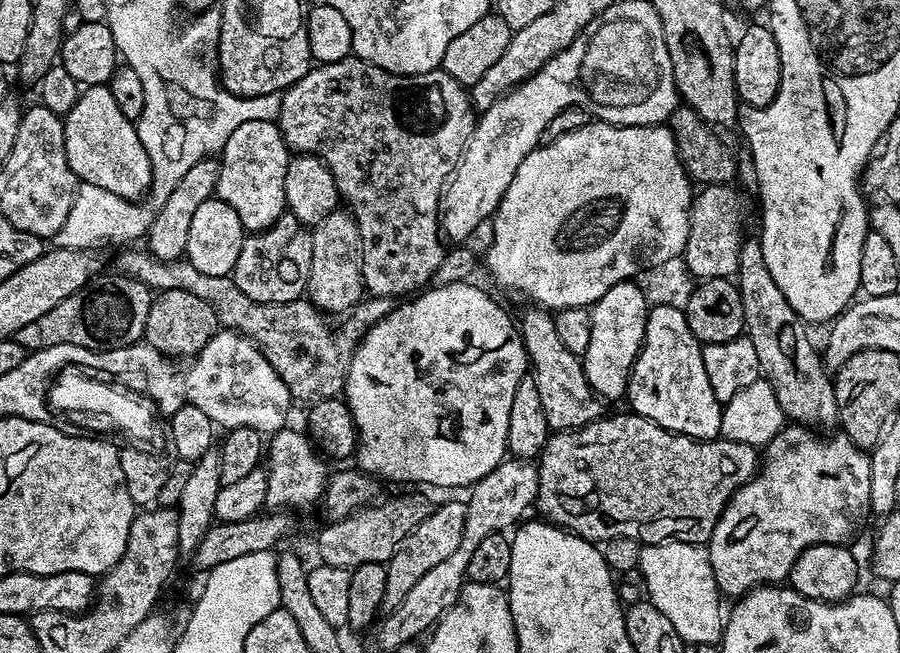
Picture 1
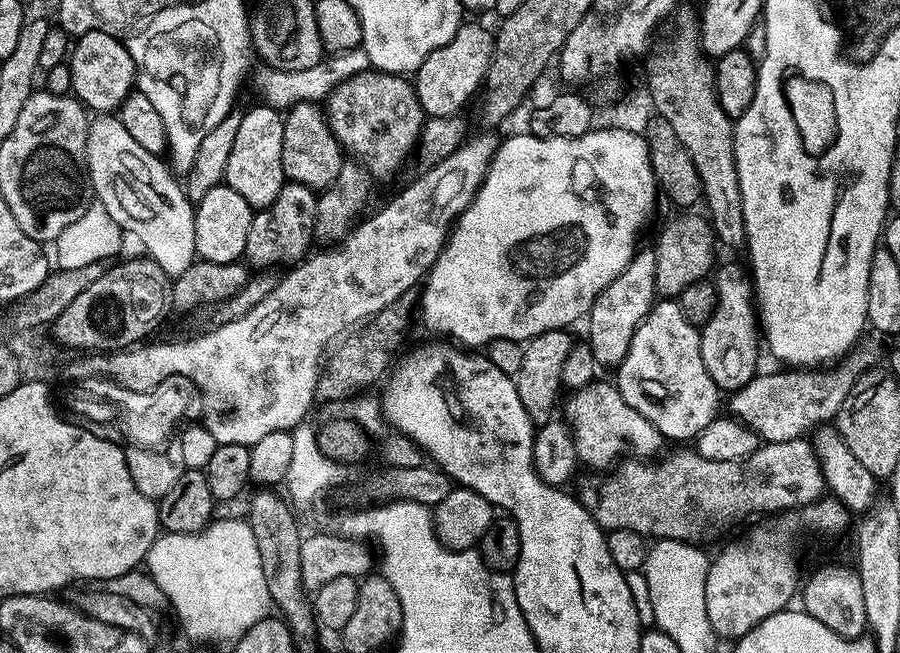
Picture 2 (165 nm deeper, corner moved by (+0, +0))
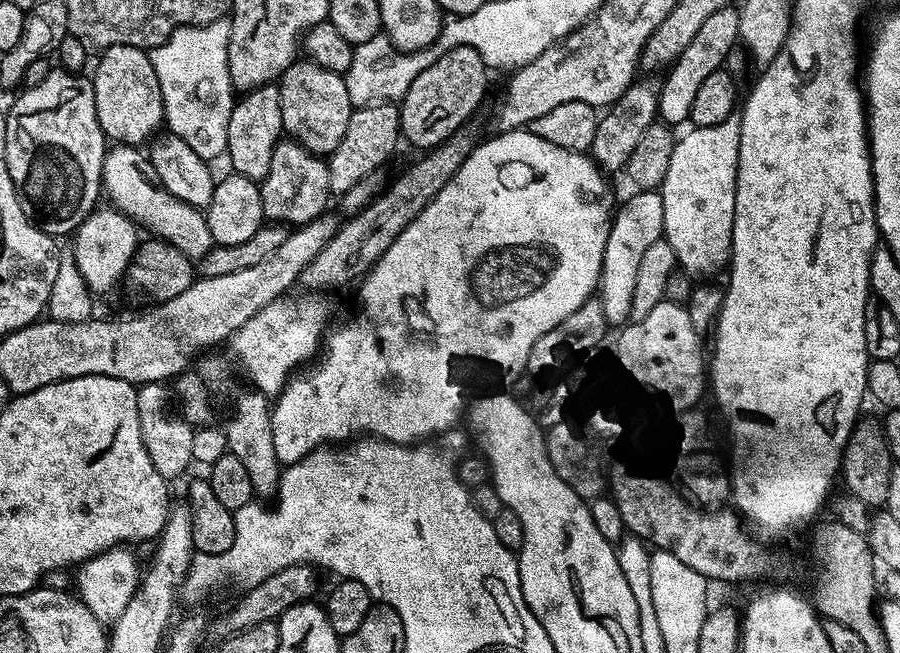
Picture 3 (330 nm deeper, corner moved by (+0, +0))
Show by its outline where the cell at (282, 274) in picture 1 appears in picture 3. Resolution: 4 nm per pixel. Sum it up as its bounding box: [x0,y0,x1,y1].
[259,139,333,226]

